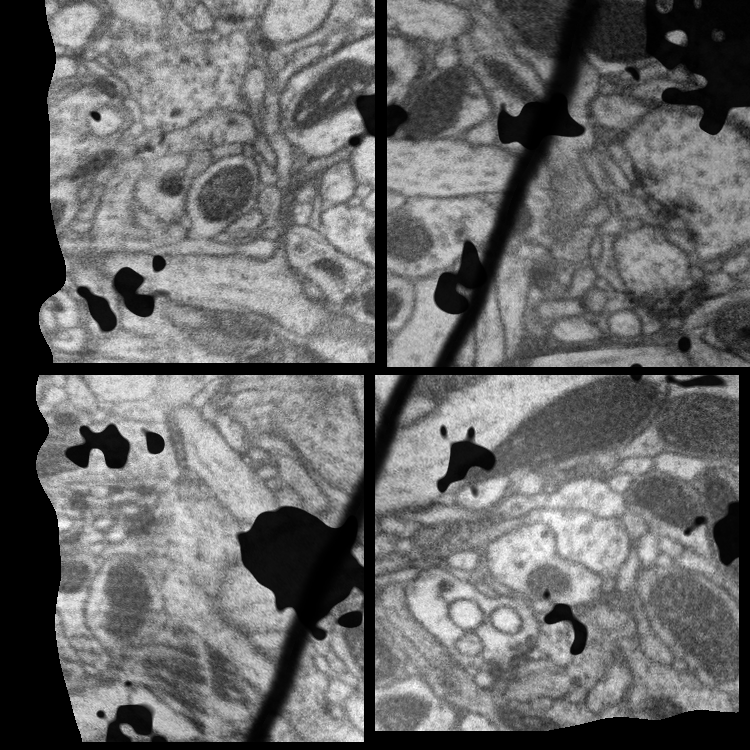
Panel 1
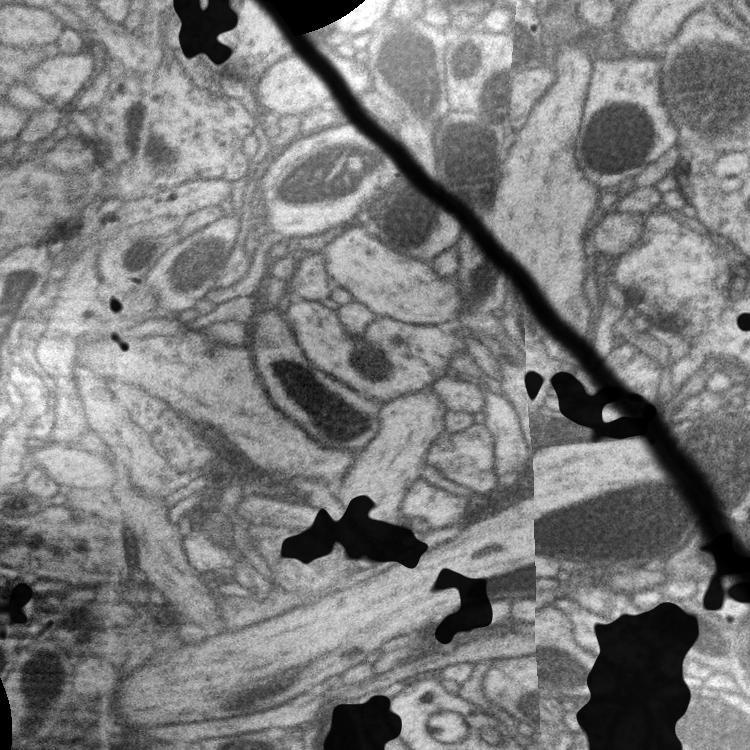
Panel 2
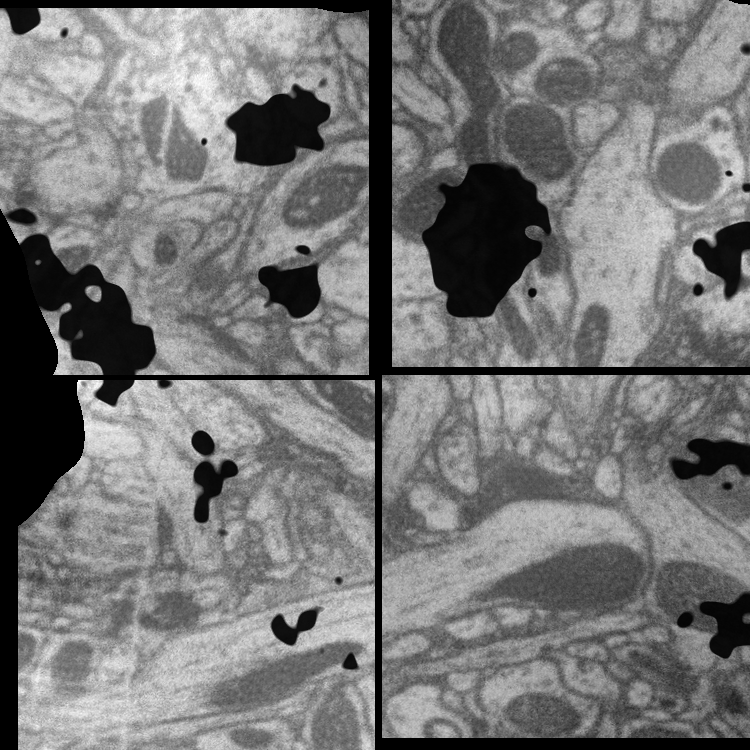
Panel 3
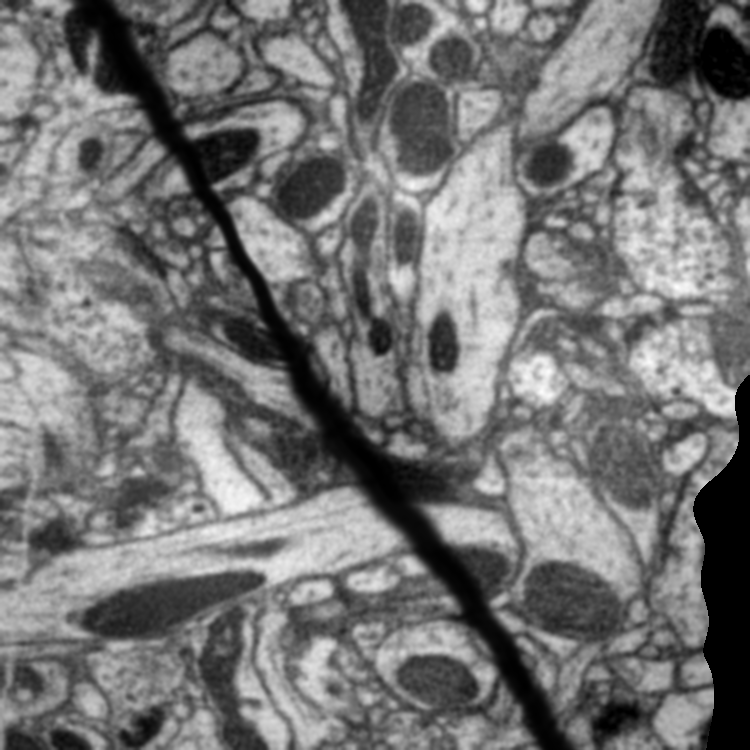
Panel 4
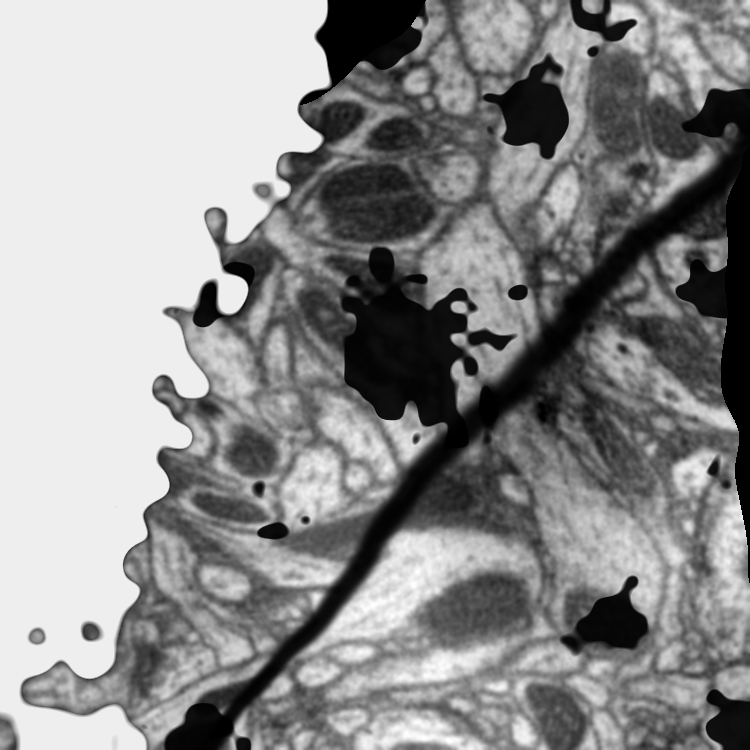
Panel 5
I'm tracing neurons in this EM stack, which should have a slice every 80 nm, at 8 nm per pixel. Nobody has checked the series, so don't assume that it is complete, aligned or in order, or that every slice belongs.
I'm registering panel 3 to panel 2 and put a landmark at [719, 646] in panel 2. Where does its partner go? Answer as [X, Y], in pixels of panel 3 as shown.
[687, 684]

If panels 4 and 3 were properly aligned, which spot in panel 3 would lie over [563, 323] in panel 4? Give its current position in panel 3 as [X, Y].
[704, 340]

